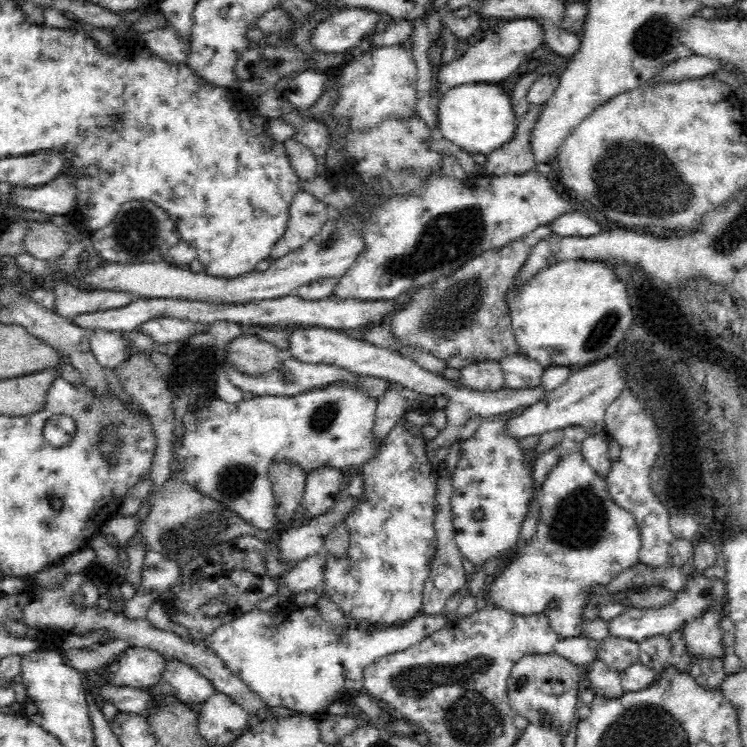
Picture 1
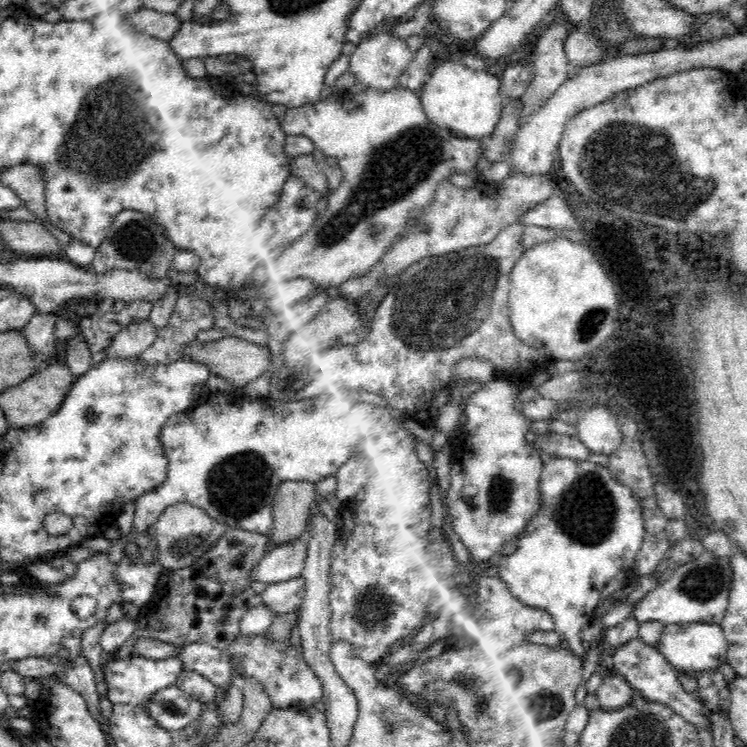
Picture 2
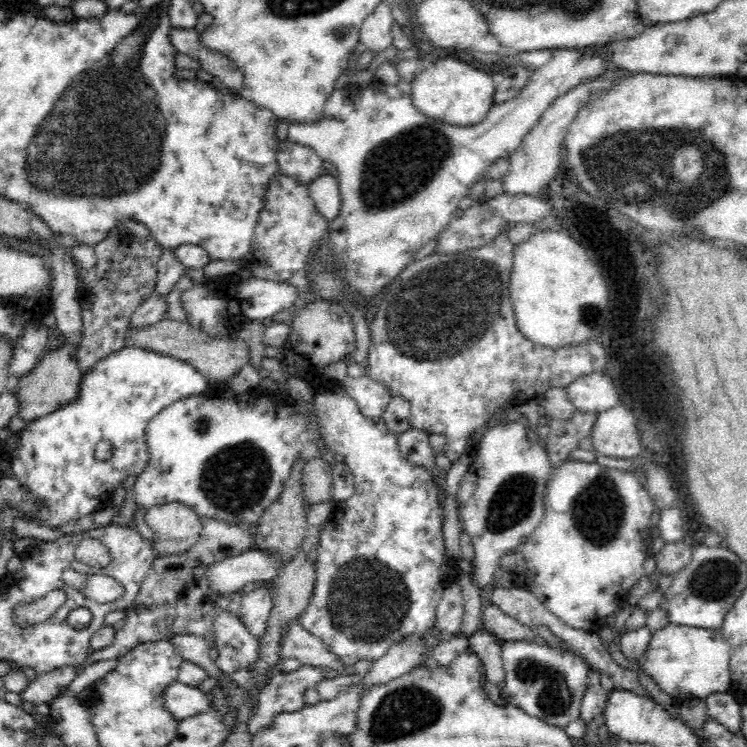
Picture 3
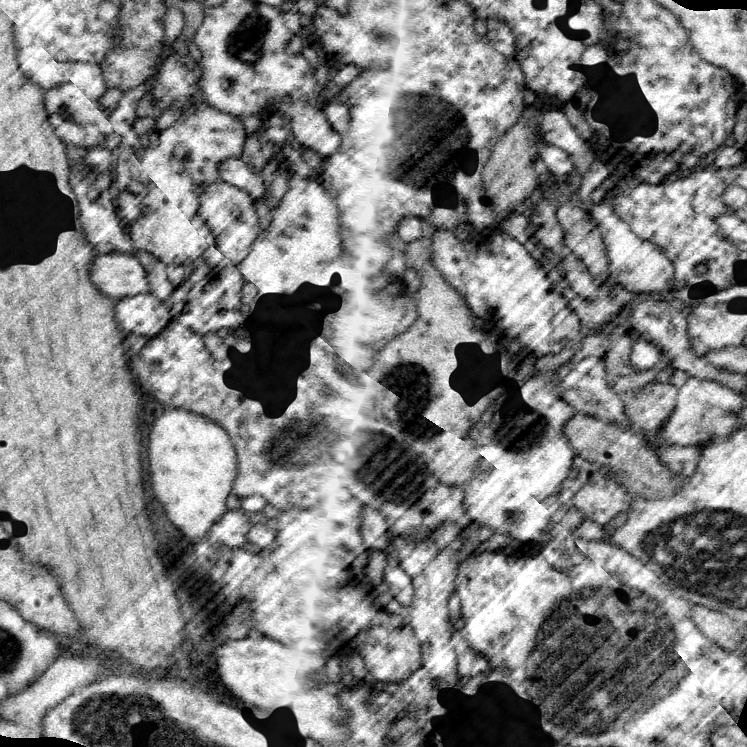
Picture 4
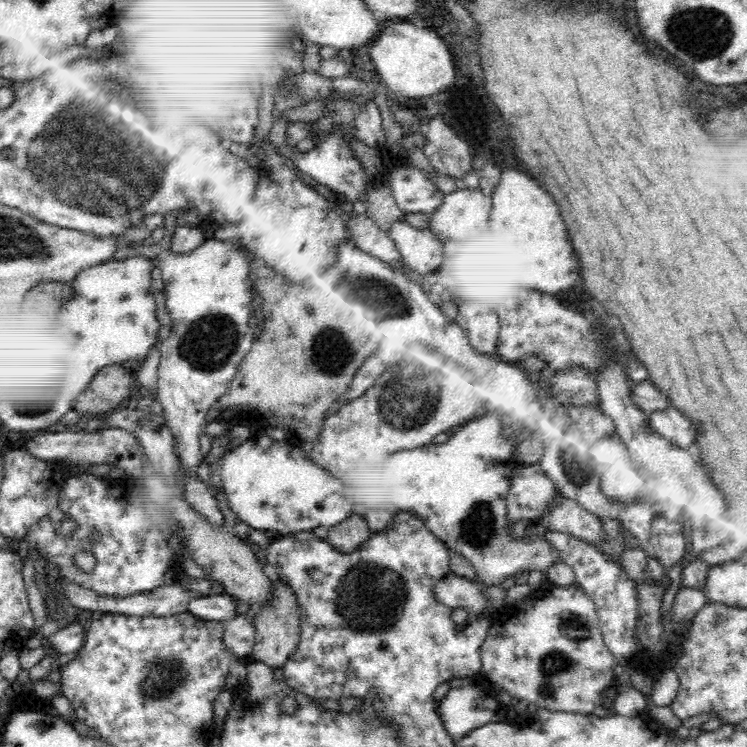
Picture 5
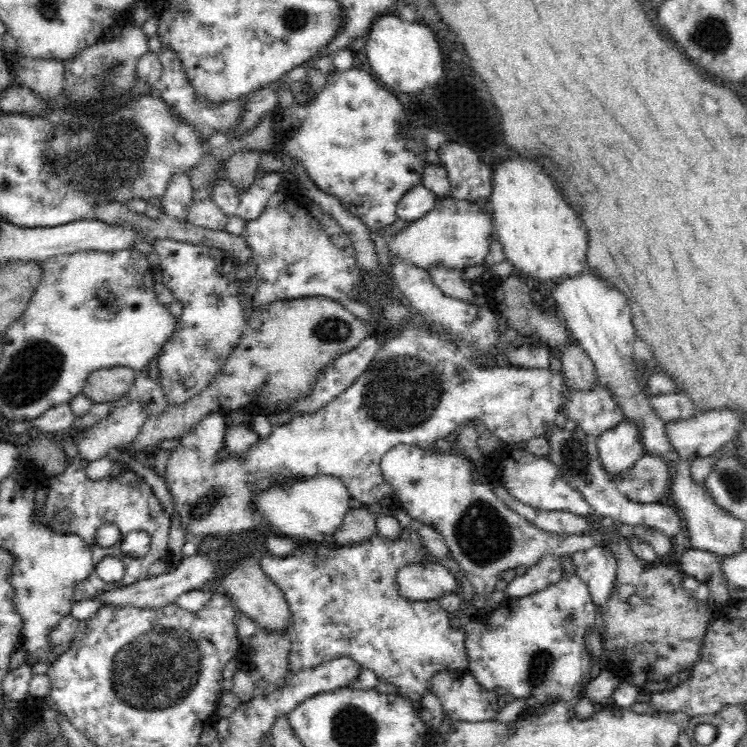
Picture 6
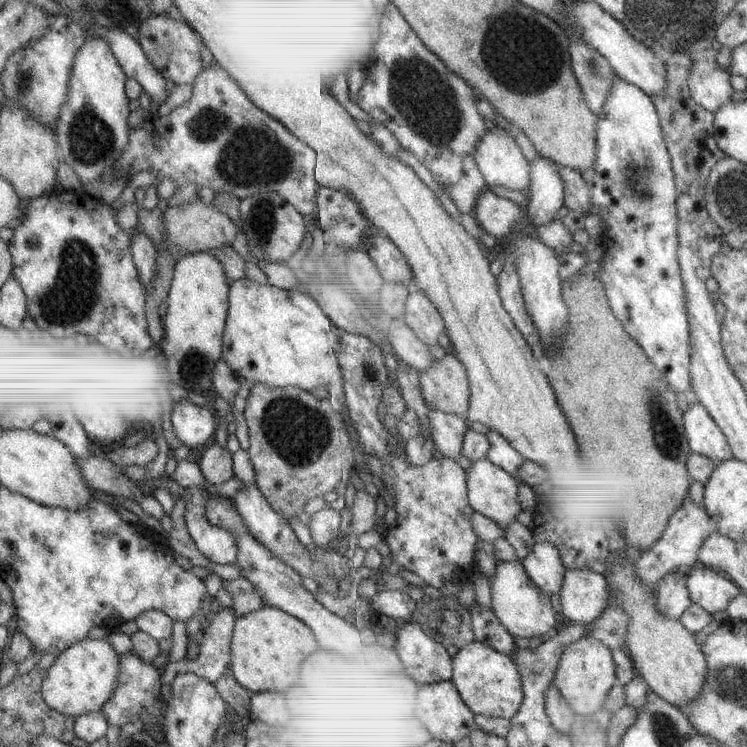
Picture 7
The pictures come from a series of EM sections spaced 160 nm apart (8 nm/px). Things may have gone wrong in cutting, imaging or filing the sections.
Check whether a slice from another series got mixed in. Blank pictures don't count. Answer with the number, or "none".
7

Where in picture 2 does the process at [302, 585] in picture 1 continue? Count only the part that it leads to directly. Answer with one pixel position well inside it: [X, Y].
[285, 598]

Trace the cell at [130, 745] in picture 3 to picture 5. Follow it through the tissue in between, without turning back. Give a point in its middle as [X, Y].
[148, 685]

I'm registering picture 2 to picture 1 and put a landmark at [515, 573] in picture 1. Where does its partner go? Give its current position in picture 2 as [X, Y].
[511, 567]

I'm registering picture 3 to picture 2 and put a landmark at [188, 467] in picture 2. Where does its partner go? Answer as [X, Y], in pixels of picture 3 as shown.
[184, 461]

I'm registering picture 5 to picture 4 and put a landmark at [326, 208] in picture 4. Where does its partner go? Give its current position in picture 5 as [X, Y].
[451, 530]

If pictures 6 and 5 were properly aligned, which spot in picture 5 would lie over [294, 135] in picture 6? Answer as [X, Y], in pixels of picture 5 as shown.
[288, 131]

